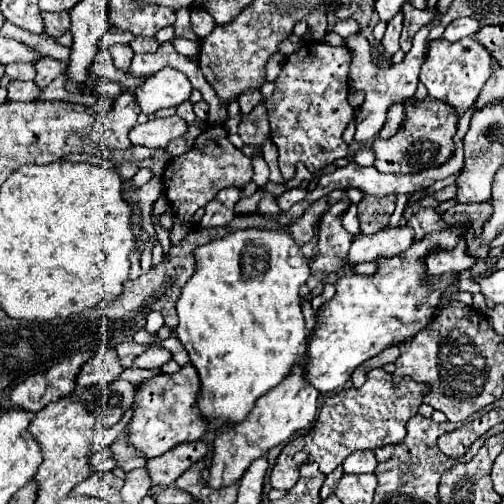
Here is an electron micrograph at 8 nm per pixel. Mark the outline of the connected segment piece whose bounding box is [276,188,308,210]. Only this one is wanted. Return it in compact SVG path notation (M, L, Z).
M290 188L290 190L286 190L282 196L278 196L276 202L278 202L278 206L280 206L282 210L288 210L288 206L300 202L306 194L308 194L308 190L304 190L304 188Z

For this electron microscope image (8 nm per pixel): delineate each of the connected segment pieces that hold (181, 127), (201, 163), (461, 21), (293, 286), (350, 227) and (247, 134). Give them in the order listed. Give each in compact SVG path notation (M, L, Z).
M180 116L154 118L132 128L130 140L134 146L164 148L170 140L176 140L188 132L188 124Z
M210 124L198 136L194 148L188 154L182 154L182 158L176 158L176 162L168 162L164 170L164 194L176 212L174 228L170 230L170 240L180 242L180 238L184 238L184 234L188 234L190 230L190 220L194 212L206 206L222 188L236 186L242 190L252 180L252 174L252 160L230 144L226 128L222 124Z
M458 18L446 28L444 38L450 40L450 42L456 42L460 38L474 36L478 30L480 30L480 22L476 18Z
M236 230L226 234L222 240L198 246L194 250L194 258L196 272L184 284L182 296L176 302L180 318L176 336L198 370L202 382L198 406L202 414L208 422L224 420L228 426L242 422L254 408L256 400L278 386L292 370L300 348L306 342L300 286L308 280L310 266L300 246L286 230Z
M351 205L350 208L346 211L342 217L342 224L348 232L353 235L360 232L359 221L357 218L358 210L355 205Z
M264 102L258 104L248 116L242 118L238 134L244 140L244 144L254 144L254 146L260 146L264 140L270 138L270 128L268 128L268 116L266 116L266 110L264 110Z

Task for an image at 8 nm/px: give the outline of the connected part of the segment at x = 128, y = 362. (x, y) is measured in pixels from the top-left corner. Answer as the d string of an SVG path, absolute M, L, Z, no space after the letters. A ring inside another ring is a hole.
M124 342L116 348L118 356L120 356L120 362L124 362L124 368L132 368L134 366L134 360L146 352L150 346L154 346L154 342L148 342L148 344L136 344L136 342Z

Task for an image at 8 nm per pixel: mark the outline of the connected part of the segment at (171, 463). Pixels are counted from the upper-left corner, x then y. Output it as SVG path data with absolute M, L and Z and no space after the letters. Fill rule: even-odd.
M204 440L184 442L164 452L162 456L150 458L146 468L150 472L154 486L170 486L176 482L180 474L184 474L194 462L202 460L208 454L208 446Z

